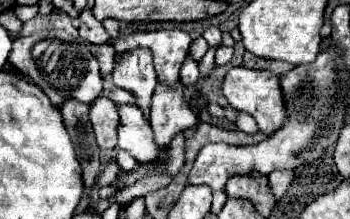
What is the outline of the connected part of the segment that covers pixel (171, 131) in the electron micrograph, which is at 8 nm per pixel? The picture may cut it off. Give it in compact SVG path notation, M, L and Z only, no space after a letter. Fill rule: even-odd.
M177 83L171 89L157 85L151 103L151 127L155 143L159 147L169 147L171 139L189 127L197 127L197 115L191 111L187 101L181 95L183 85Z

